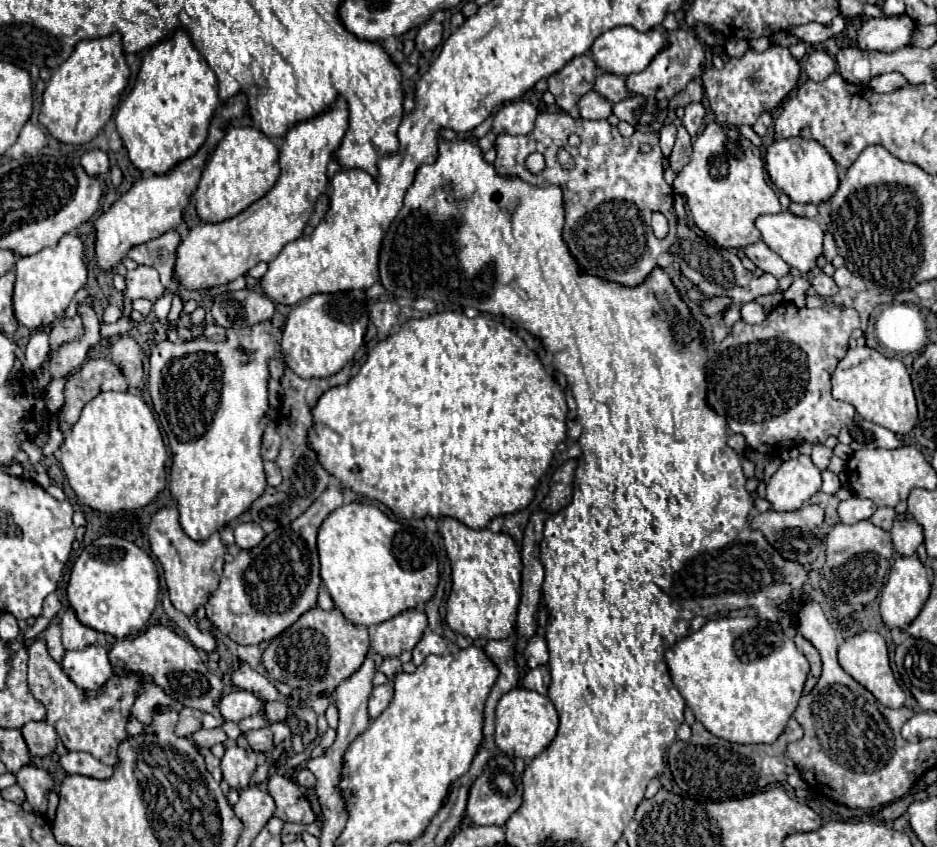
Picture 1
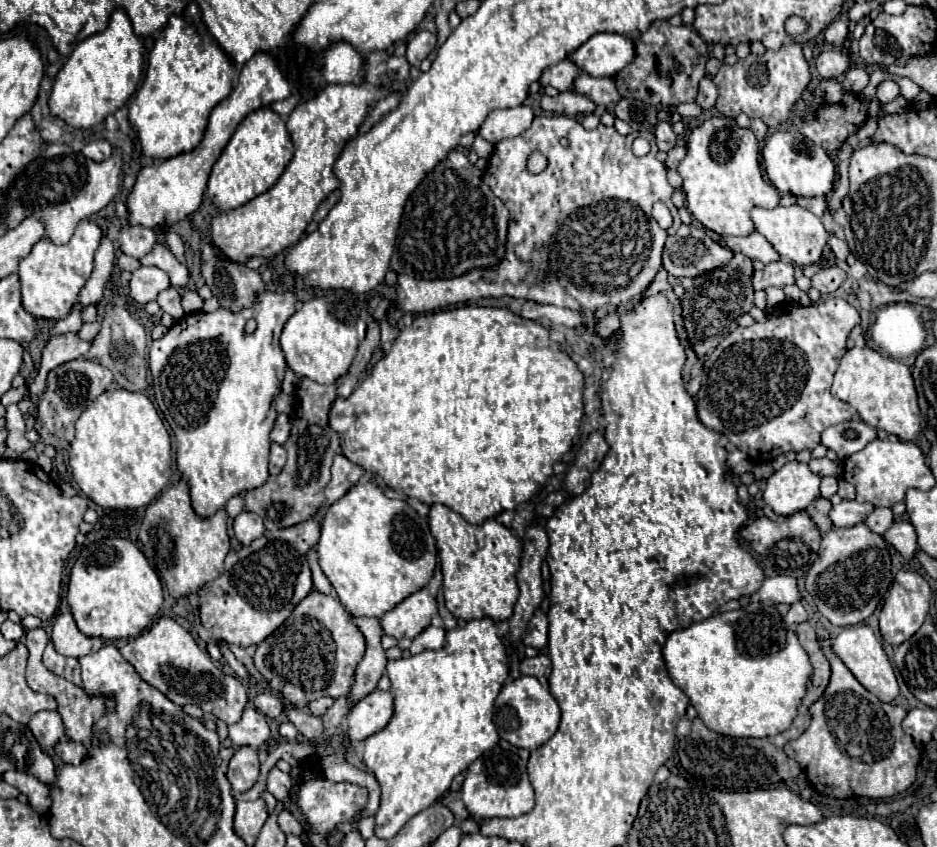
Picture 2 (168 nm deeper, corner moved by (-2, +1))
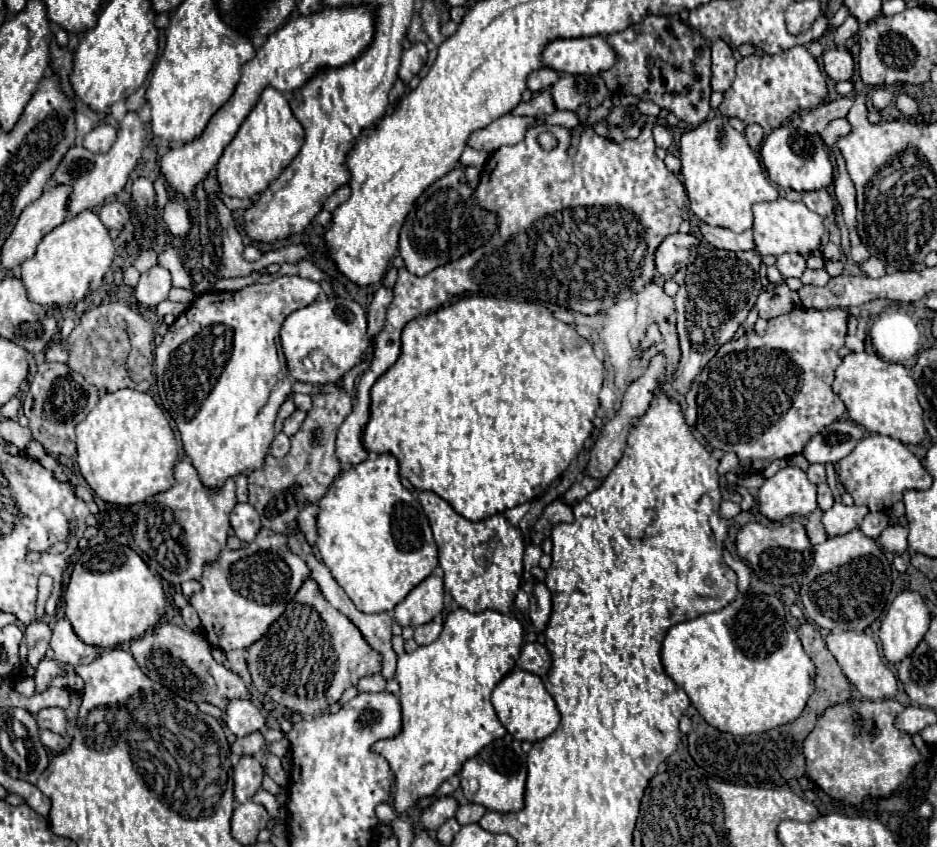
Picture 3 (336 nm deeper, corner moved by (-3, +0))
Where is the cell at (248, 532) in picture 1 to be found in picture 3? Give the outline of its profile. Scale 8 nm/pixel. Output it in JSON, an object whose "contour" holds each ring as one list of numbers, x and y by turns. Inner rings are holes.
{"contour":[[237,504,233,508,233,512,229,514,231,518,231,526,235,530,235,536,243,542,251,542,257,532,261,530,259,524,259,514,255,512,255,508,251,504]]}

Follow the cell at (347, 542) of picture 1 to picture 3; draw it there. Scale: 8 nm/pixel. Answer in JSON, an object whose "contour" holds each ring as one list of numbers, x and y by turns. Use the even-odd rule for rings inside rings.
{"contour":[[389,452,369,454,365,462,345,468,333,480,327,494,319,500,317,534,315,550,321,554,323,564,331,570,333,578,347,592,353,604,367,614,393,610,419,582,431,576,439,564,427,516,413,494,401,484,397,458]]}

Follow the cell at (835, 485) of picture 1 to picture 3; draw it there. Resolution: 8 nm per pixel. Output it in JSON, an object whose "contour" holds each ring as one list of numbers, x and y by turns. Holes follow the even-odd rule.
{"contour":[[825,482,817,486,817,504,823,512,833,506,833,494,831,494,831,488]]}

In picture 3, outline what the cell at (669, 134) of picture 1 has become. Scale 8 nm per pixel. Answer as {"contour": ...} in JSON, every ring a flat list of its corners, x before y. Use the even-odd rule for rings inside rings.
{"contour":[[657,124,657,126,653,128,653,138,655,138,655,144,657,144,659,148,665,148,665,150,667,150,667,148,671,146,671,142,673,142,669,130,667,130,665,126,661,126,661,124]]}

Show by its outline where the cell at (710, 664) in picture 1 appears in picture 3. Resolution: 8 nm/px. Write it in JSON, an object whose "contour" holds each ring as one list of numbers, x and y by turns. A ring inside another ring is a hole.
{"contour":[[739,594,719,612,671,626,663,640,661,662,675,684,687,692,703,720,735,736,761,734,795,720,813,692,815,666,803,650,795,630,789,626,781,600,769,594]]}

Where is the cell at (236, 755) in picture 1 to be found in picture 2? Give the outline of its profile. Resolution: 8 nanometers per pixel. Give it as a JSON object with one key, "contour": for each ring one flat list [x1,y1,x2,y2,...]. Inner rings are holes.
{"contour":[[238,747,236,753,230,759,228,765,228,781,232,785,234,791,248,791,260,775,260,761,258,761,258,753,252,747]]}

